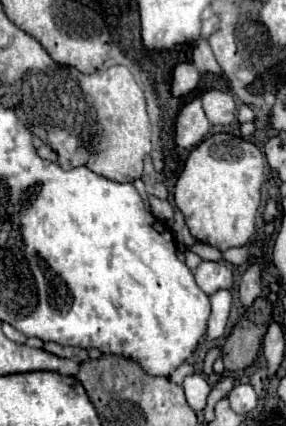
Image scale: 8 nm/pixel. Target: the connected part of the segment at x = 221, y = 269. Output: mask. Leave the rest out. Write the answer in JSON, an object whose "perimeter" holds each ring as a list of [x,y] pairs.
{"perimeter":[[[202,261],[194,269],[194,277],[198,287],[212,295],[218,289],[230,289],[232,287],[232,271],[226,263],[212,263],[212,261]]]}

